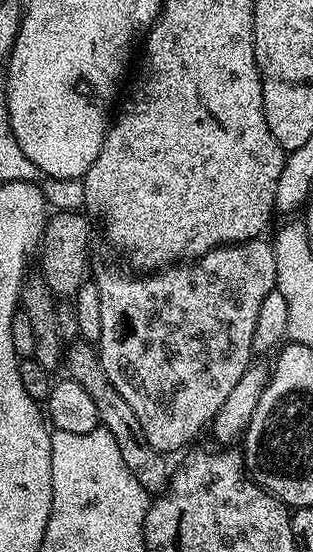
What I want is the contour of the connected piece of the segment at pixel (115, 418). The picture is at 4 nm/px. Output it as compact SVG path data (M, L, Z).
M86 341L68 342L65 347L65 371L70 378L77 381L77 385L81 385L81 389L85 389L85 393L89 393L89 397L93 397L93 405L97 405L99 422L116 438L117 449L121 449L121 458L124 459L125 465L129 465L129 473L133 473L133 477L137 477L137 481L141 481L141 485L149 493L166 491L169 482L169 466L167 467L166 461L163 460L166 459L164 452L153 449L153 445L149 445L149 440L145 438L145 429L141 429L141 421L137 421L137 413L133 413L129 401L125 401L125 397L121 397L121 393L117 393L117 389L113 389L113 381L109 381L109 373L105 373L105 369L101 365L98 350Z

